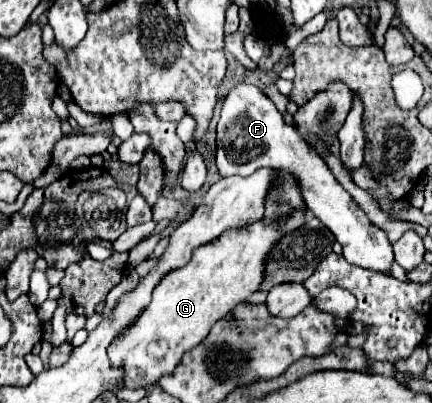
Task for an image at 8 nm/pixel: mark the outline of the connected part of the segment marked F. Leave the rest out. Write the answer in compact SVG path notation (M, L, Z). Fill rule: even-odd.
M237 84L223 100L221 116L217 122L217 168L225 176L251 176L259 168L287 168L299 182L303 200L307 208L321 220L343 246L343 256L347 262L359 268L375 272L391 272L393 248L383 230L371 224L367 214L359 204L343 190L335 180L327 164L319 158L315 150L295 132L293 126L287 126L281 112L275 104L263 94L261 88L251 84Z

